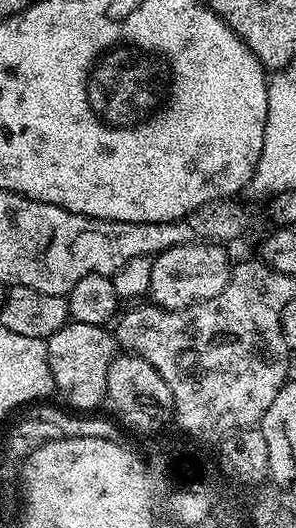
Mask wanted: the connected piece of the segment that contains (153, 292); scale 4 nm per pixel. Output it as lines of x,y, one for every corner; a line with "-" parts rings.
211,241
181,243
160,252
152,259
153,273
147,294
155,306
166,311
181,311
195,303
218,297
226,289
232,275
233,264
228,263
228,255
223,246

